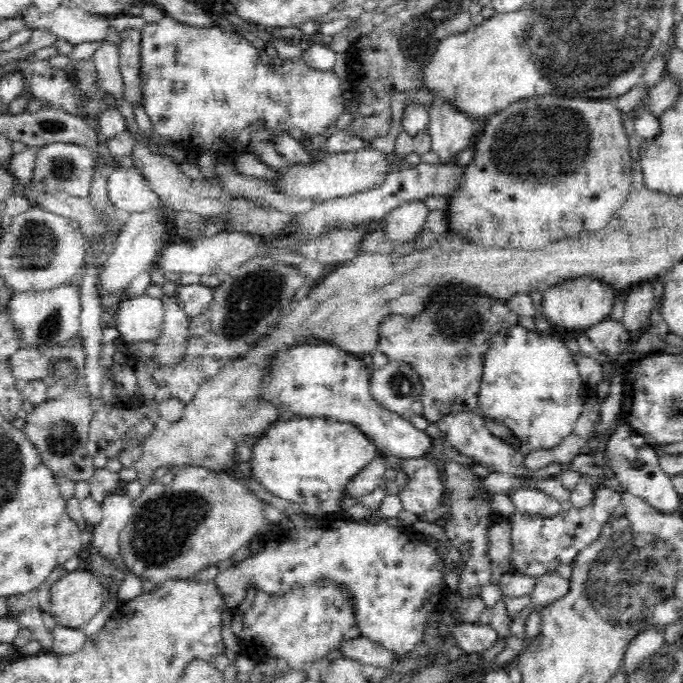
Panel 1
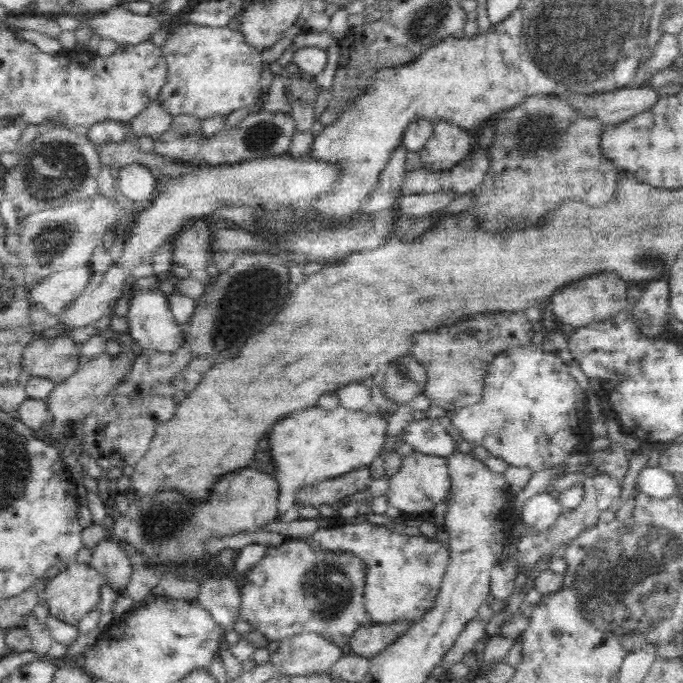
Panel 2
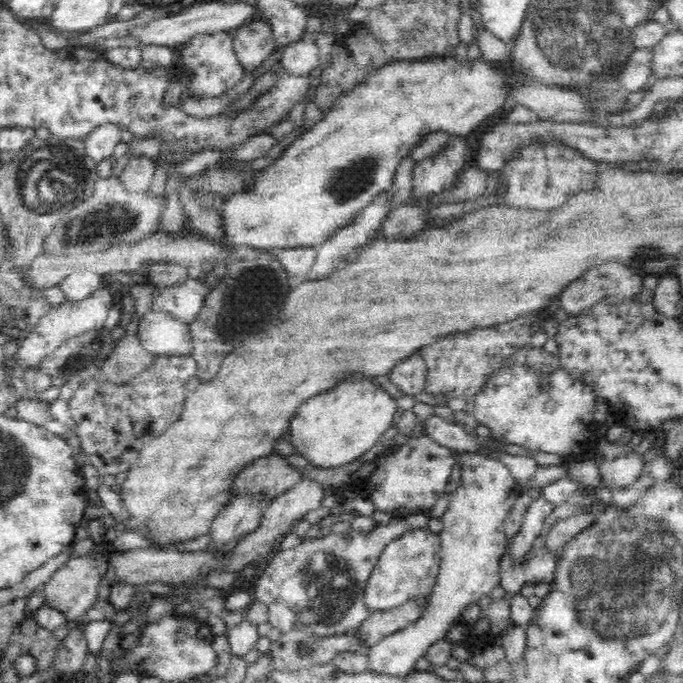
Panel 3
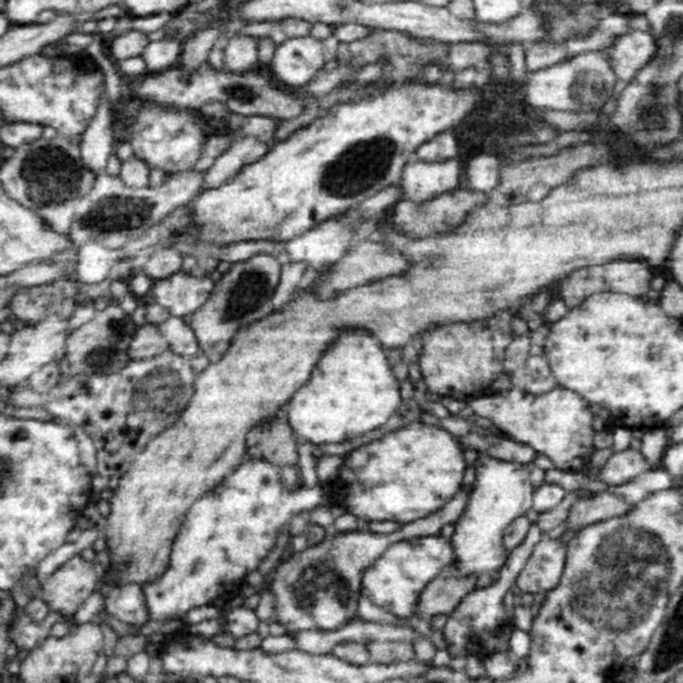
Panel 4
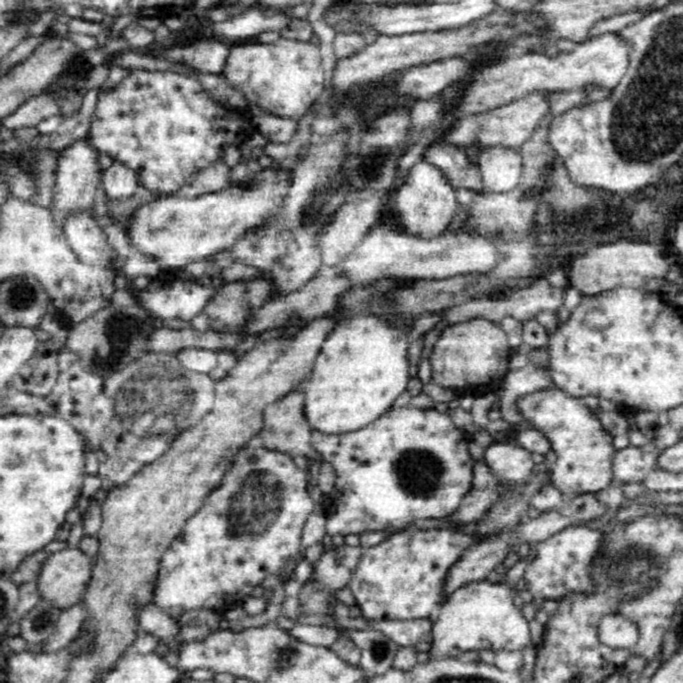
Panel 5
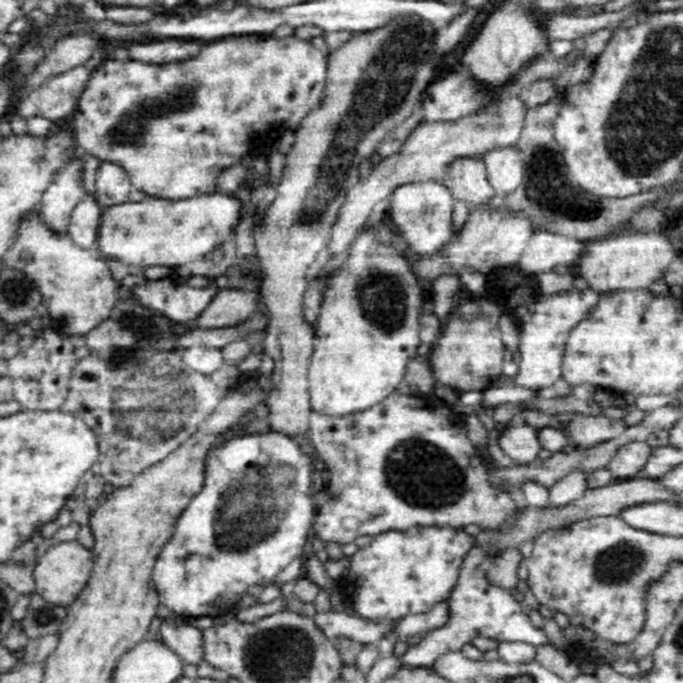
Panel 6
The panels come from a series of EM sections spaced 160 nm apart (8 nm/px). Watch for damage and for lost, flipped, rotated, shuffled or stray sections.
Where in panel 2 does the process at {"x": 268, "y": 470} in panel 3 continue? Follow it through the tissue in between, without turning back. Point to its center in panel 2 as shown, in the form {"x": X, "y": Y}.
{"x": 164, "y": 529}

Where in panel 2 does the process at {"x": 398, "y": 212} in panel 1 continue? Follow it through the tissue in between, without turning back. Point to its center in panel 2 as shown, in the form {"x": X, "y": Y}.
{"x": 416, "y": 203}

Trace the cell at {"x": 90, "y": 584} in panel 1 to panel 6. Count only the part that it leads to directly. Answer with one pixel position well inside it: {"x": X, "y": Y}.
{"x": 61, "y": 575}

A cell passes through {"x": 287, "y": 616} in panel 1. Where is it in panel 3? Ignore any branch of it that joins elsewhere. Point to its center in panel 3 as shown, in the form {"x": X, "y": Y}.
{"x": 319, "y": 587}

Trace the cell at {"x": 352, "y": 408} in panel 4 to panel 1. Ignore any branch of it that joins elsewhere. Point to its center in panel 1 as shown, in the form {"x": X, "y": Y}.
{"x": 307, "y": 460}

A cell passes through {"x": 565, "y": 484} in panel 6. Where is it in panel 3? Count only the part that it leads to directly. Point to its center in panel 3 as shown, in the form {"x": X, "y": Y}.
{"x": 554, "y": 417}

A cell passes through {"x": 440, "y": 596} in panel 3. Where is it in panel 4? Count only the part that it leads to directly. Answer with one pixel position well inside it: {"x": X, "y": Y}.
{"x": 503, "y": 490}

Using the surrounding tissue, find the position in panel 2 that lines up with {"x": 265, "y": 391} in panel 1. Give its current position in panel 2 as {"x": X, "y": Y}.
{"x": 265, "y": 391}

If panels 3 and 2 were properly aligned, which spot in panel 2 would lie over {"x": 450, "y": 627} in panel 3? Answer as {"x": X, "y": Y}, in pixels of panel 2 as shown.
{"x": 452, "y": 627}

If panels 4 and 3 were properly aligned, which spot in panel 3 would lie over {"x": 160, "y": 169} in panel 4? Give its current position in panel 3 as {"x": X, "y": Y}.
{"x": 157, "y": 171}

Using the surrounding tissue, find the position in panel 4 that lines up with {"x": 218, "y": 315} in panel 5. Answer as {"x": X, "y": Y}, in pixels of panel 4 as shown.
{"x": 219, "y": 306}

